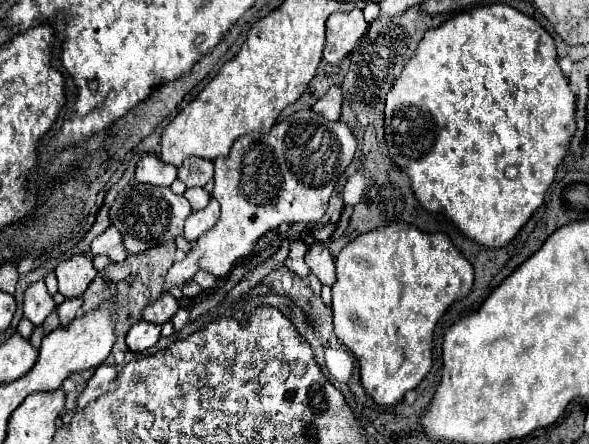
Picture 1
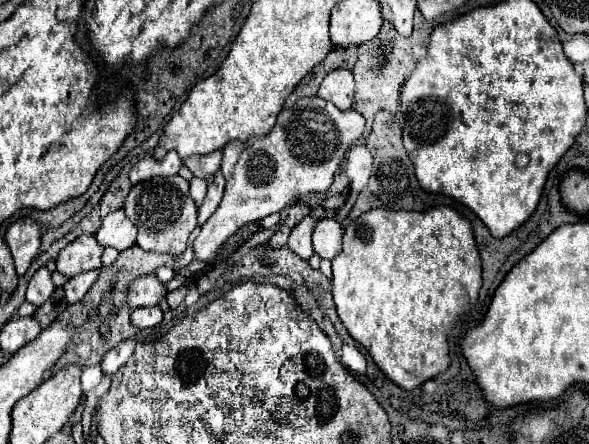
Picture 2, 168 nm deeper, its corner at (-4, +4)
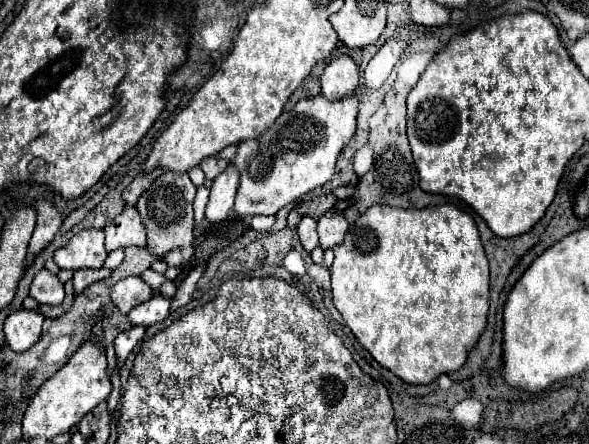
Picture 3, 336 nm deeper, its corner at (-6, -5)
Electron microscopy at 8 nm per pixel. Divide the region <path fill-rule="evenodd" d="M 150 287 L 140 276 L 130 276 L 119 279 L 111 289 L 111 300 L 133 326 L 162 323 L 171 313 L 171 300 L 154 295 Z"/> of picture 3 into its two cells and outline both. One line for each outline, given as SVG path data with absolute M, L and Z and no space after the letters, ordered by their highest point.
M130 276L119 279L111 289L111 300L119 312L127 314L140 302L149 301L154 296L153 289L140 276Z
M154 295L149 301L140 302L140 305L127 313L128 320L133 326L150 327L155 323L162 323L171 313L171 300L163 295Z

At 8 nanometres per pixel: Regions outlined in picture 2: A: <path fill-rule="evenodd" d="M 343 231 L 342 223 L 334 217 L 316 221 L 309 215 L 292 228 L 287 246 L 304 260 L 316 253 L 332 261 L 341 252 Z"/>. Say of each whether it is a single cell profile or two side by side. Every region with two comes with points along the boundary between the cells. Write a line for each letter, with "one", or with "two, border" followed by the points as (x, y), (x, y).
A: two, border (316, 221), (311, 233), (311, 243), (315, 252)

